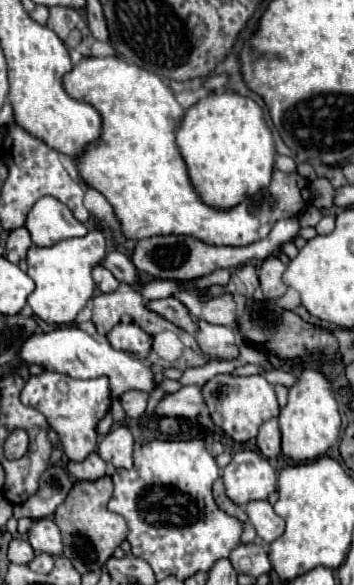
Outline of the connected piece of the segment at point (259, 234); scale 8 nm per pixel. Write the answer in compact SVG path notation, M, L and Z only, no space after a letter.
M84 57L64 77L64 89L70 97L94 105L102 115L100 139L76 159L76 165L86 183L110 201L122 231L132 239L190 235L208 245L250 245L264 239L278 219L300 215L312 199L304 177L276 169L270 185L242 203L230 209L206 205L194 189L174 141L184 117L182 105L158 75L122 57Z

